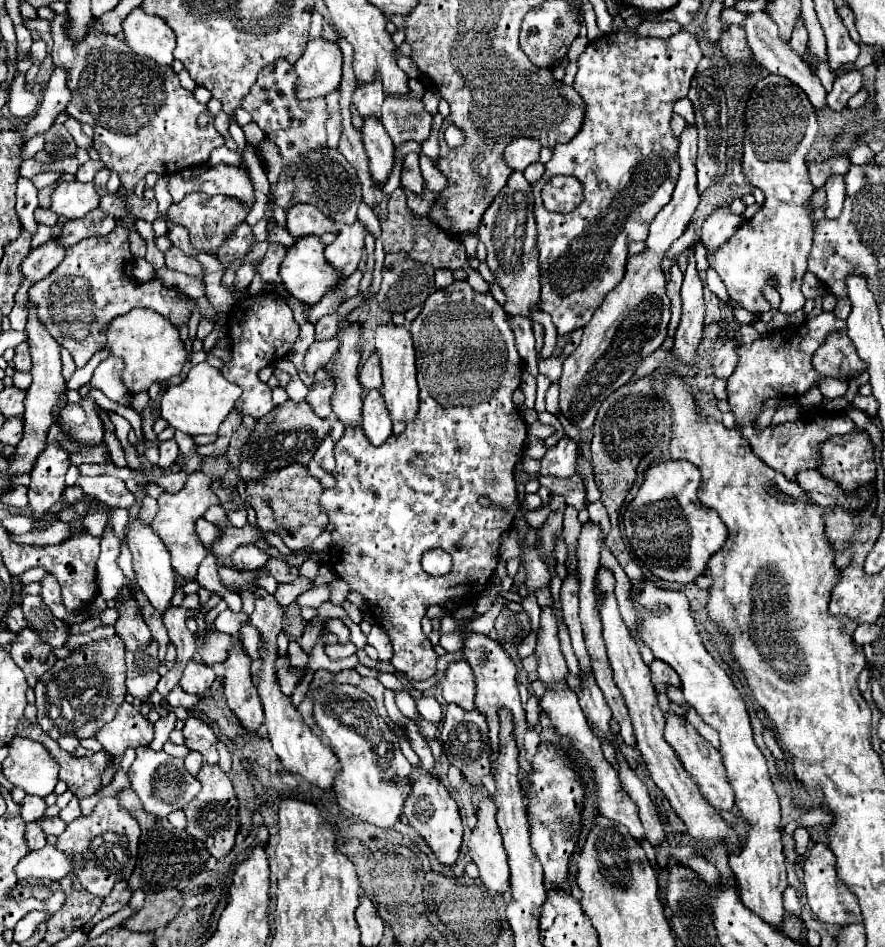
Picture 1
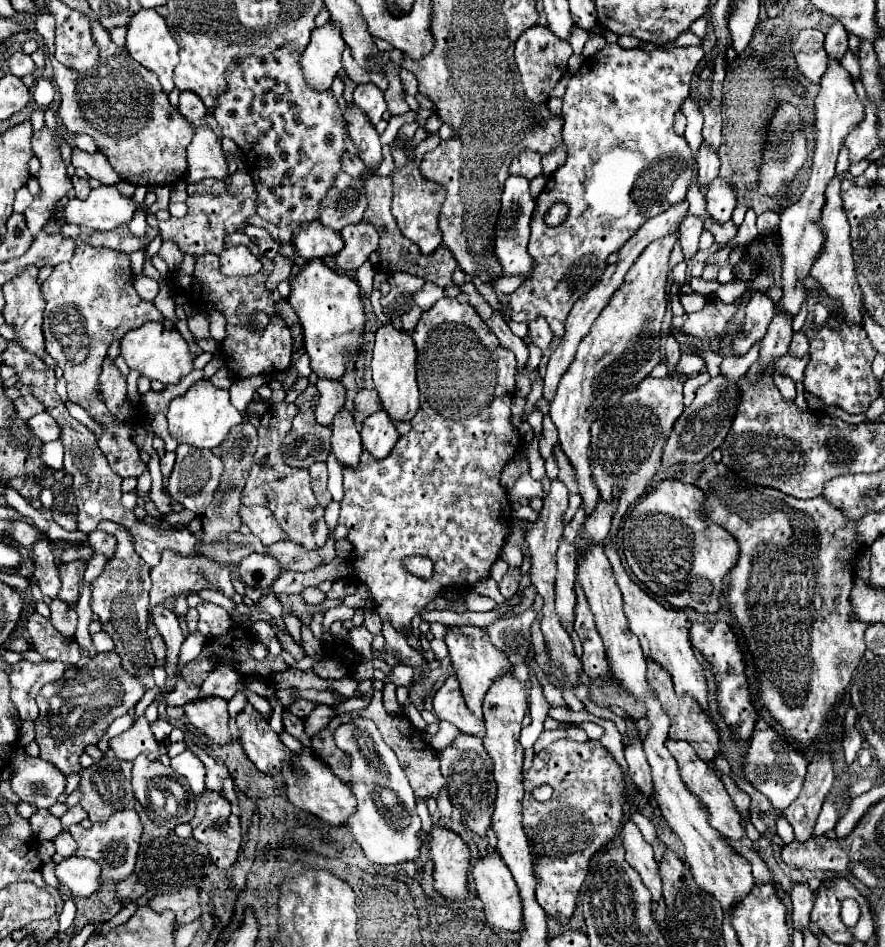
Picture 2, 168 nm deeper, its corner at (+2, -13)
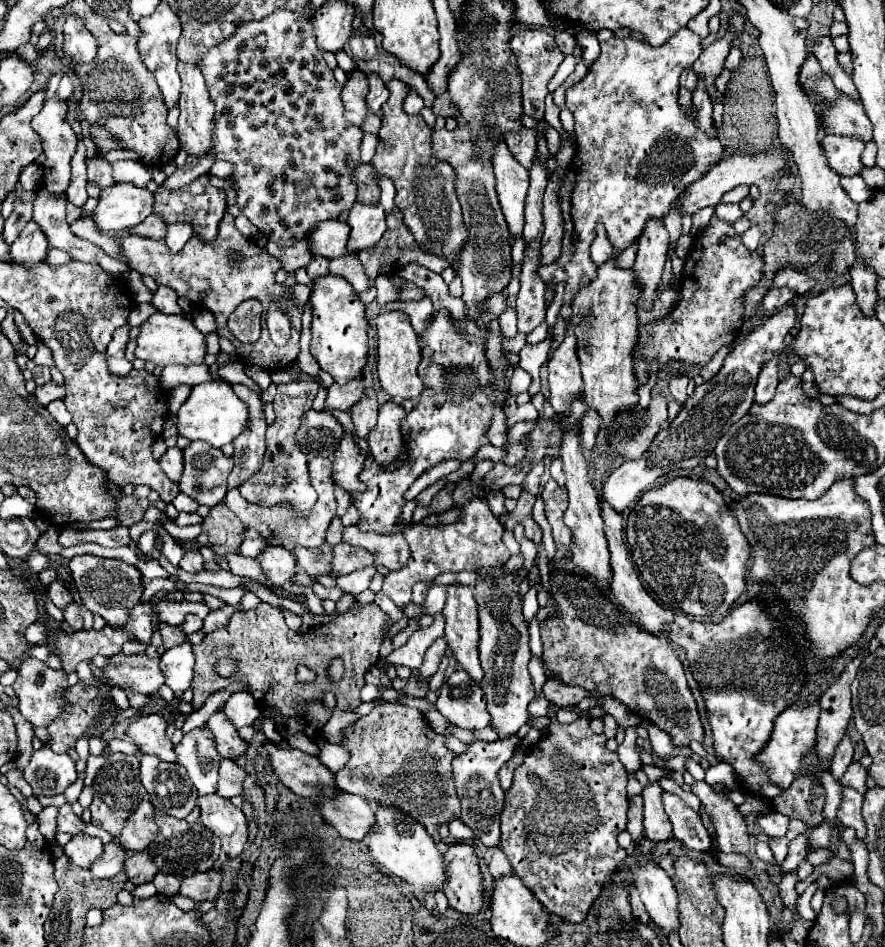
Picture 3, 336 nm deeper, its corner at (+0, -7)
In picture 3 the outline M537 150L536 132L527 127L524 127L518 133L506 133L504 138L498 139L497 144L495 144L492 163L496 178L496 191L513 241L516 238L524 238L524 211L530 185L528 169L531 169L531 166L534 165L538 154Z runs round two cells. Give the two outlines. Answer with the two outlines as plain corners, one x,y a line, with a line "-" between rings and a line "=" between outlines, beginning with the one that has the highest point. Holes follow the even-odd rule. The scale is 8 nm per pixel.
524,127
518,133
506,133
504,141
513,158
525,169
531,169
538,154
536,132
=
504,138
495,144
493,169
496,191
512,240
524,238
525,204
530,185
530,173
510,153

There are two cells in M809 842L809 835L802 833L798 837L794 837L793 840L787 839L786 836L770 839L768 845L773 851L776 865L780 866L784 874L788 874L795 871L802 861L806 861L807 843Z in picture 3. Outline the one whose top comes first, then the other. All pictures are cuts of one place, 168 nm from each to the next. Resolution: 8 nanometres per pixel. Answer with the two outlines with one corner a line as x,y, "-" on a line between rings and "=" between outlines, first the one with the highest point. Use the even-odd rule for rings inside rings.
802,833
798,837
794,837
793,840
790,840
787,858
785,862
782,862
782,865
780,865
780,869
784,874
795,871
802,861
806,861
808,855
807,843
809,842
809,835
807,835
807,833
=
786,836
781,838
770,839
768,841
768,845
773,851
773,855
775,856
774,860
776,861
776,865
782,865
782,862
785,862
788,853
788,847
790,844
790,840
787,839

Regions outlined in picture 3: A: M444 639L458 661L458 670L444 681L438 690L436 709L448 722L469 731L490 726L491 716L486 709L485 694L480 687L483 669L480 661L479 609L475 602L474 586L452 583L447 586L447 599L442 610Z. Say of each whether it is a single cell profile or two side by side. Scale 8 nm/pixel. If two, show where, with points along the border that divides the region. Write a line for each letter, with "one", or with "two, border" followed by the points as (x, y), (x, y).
A: two, border (459, 667), (469, 675), (479, 684)

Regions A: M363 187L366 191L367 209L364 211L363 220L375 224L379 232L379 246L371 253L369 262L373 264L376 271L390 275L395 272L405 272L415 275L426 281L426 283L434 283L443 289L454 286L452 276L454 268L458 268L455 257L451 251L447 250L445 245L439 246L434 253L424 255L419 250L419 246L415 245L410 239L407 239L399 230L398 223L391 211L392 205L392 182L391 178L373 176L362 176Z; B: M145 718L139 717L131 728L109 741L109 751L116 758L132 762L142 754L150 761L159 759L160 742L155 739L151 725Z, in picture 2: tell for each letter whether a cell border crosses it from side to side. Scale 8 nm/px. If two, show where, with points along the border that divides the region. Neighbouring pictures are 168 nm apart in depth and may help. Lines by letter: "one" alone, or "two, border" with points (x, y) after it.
A: one
B: one

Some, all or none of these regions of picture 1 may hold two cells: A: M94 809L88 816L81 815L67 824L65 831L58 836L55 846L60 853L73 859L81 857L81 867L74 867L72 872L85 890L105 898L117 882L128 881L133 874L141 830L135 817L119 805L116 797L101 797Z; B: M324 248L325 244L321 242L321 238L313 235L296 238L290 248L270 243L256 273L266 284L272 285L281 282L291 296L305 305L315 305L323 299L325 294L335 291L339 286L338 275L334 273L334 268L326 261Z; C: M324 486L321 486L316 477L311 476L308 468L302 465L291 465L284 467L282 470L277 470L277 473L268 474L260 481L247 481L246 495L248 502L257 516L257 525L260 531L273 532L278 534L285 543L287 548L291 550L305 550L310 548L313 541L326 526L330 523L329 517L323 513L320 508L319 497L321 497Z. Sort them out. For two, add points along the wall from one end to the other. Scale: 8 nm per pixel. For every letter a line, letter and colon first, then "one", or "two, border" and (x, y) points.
A: one
B: two, border (286, 248), (278, 267), (279, 281)
C: one

